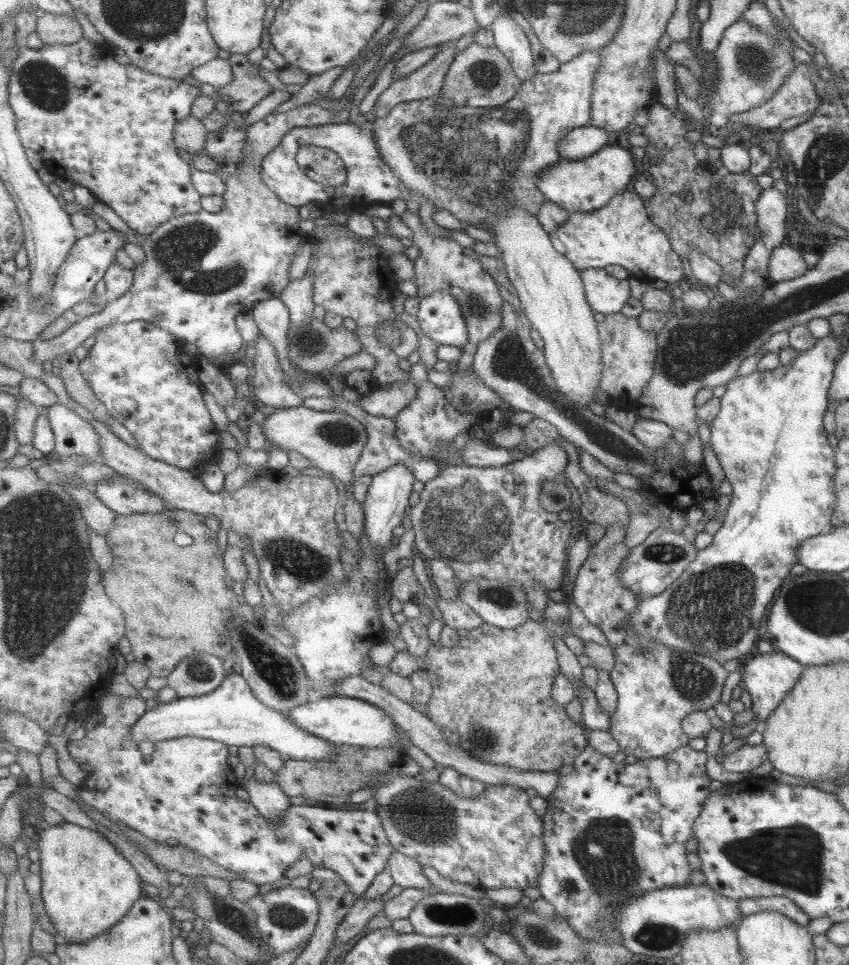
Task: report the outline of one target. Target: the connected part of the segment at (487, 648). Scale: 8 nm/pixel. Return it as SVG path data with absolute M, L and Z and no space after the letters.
M574 601L567 602L570 608L570 629L565 632L562 624L553 619L537 621L532 617L525 624L514 629L503 629L485 623L467 632L455 647L431 642L425 656L425 670L433 683L433 694L428 704L431 717L439 726L449 729L459 736L458 746L468 750L473 756L487 762L514 766L526 771L558 771L570 765L589 744L589 731L581 722L575 722L553 695L554 684L561 673L555 638L572 634L584 641L607 645L602 633Z

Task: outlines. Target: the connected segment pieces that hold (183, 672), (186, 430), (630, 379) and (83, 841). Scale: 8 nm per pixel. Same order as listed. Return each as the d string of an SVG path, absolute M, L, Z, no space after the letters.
M205 653L185 658L167 678L167 685L181 698L207 695L228 677L223 663L223 659Z
M146 320L118 322L105 327L95 338L95 344L82 360L80 370L111 415L134 436L139 449L151 458L182 469L205 466L203 462L217 462L217 459L210 461L213 455L208 453L220 452L217 448L220 432L203 400L206 387L199 377L199 357L191 358L183 349L181 340L171 331Z
M621 313L605 315L597 327L602 351L602 381L598 388L611 396L611 410L612 404L619 406L621 411L629 410L631 404L637 404L654 375L656 334L643 330L637 318L625 317Z
M66 822L44 826L39 840L41 896L65 943L81 944L109 933L145 895L138 871L107 836Z

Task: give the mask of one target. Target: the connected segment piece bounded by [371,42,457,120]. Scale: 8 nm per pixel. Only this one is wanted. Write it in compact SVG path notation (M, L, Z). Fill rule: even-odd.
M455 42L441 44L441 52L419 70L405 78L393 80L376 98L371 110L374 120L387 116L398 104L437 97L443 86L445 74L457 52Z

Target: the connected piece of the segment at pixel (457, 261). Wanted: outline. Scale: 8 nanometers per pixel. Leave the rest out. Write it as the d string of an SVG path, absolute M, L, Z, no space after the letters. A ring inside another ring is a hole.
M408 210L399 218L411 228L413 245L420 250L420 255L415 260L419 298L431 297L439 292L454 294L459 306L462 306L462 313L465 314L467 328L470 331L470 342L477 346L503 328L504 298L501 296L499 283L495 282L491 274L487 274L487 270L479 260L480 254L475 248L461 246L454 239L429 235L419 215L410 213Z

